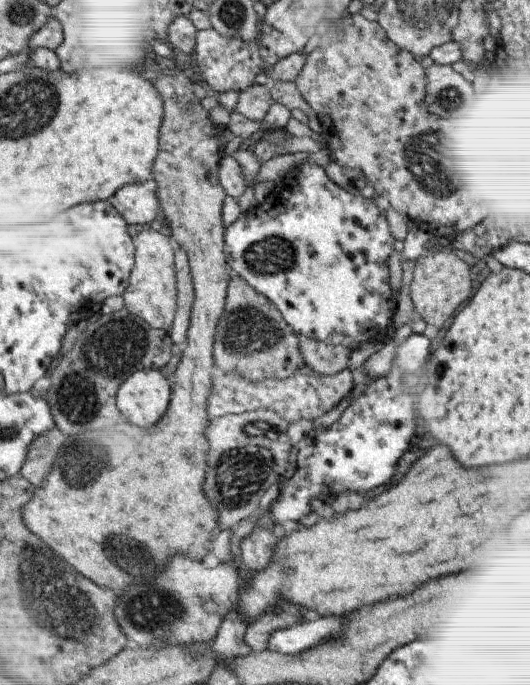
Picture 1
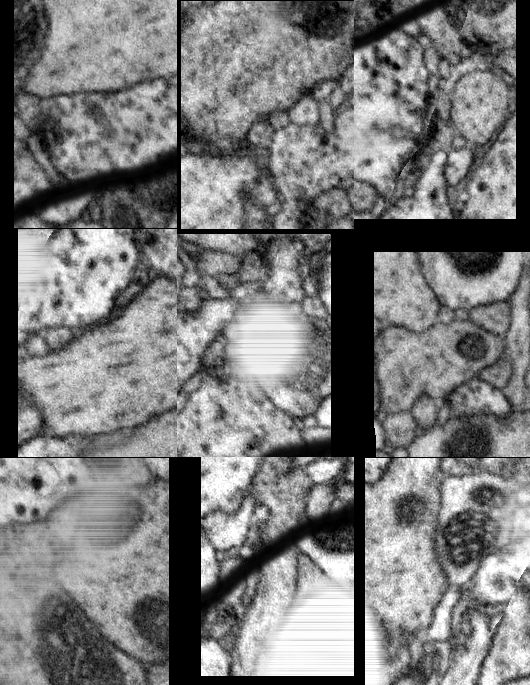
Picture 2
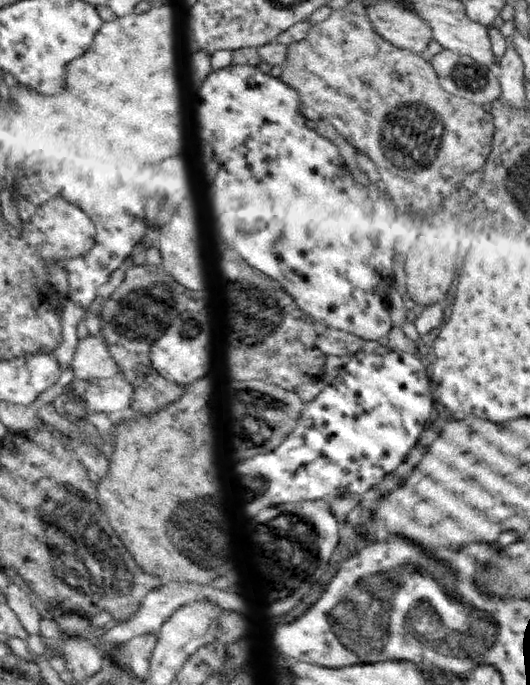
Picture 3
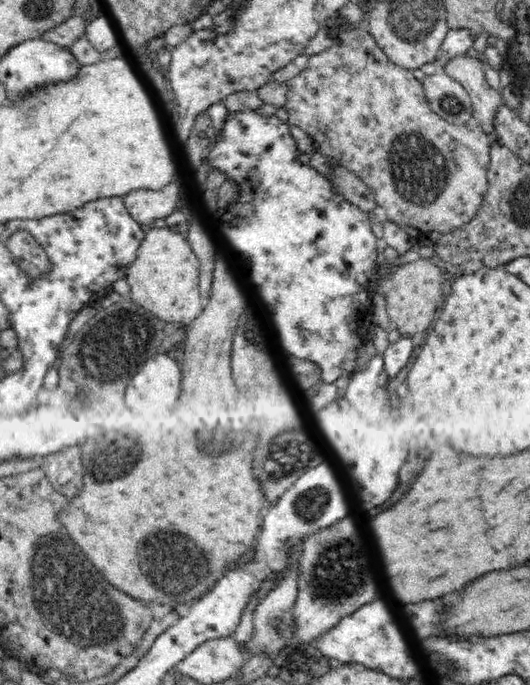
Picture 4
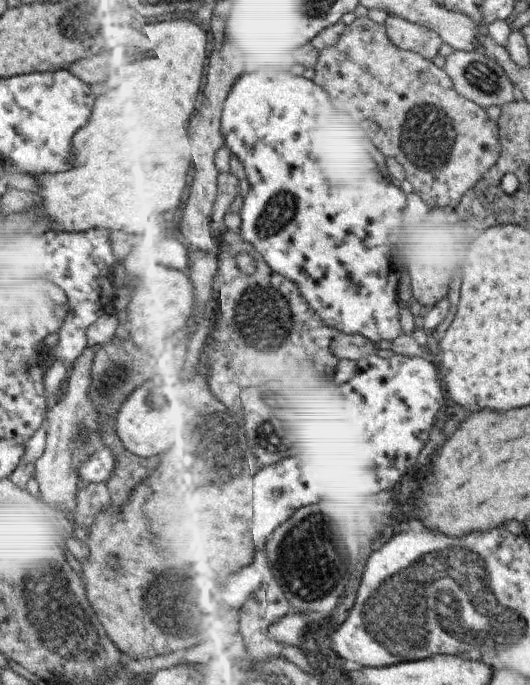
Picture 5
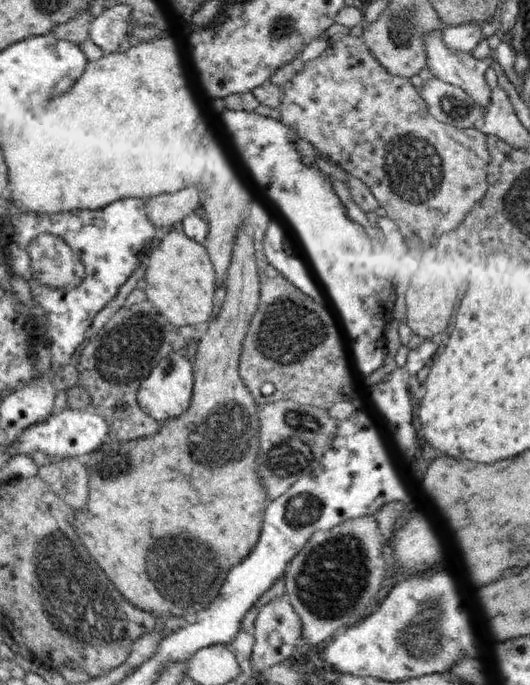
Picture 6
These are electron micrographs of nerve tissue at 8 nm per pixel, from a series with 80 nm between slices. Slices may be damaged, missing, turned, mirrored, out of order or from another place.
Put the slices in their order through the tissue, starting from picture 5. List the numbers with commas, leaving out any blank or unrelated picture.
5, 3, 6, 4, 2, 1

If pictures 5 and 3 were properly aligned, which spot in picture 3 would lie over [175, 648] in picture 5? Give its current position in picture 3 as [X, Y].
[206, 579]

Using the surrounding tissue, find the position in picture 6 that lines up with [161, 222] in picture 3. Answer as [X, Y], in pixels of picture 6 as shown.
[147, 259]

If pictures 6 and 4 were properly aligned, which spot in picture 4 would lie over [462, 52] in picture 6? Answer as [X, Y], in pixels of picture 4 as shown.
[468, 51]

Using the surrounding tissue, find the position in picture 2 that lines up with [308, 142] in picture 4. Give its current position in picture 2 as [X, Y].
[378, 6]

